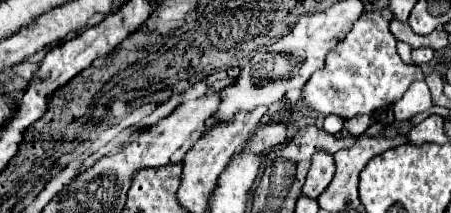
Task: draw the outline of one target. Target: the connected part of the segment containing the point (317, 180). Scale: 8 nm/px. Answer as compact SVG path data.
M317 151L311 161L307 181L303 185L303 193L311 197L319 197L321 191L327 187L327 183L331 183L333 173L335 173L333 155L329 151Z

